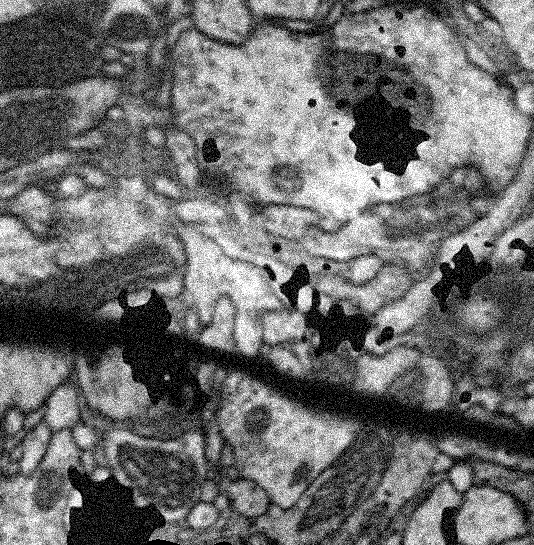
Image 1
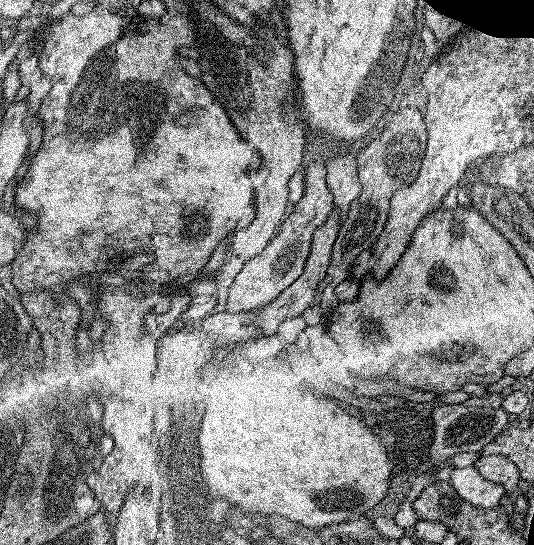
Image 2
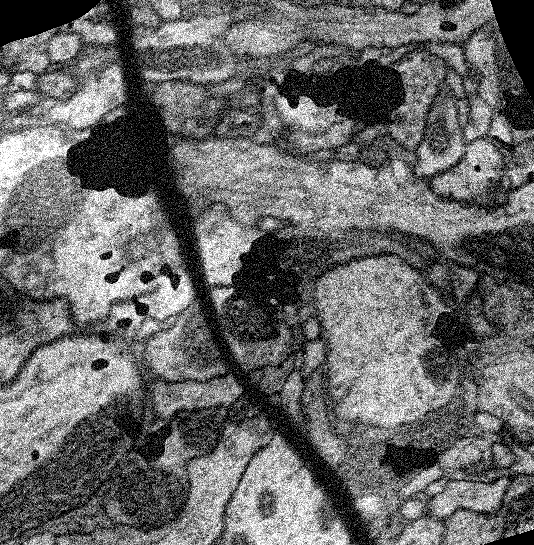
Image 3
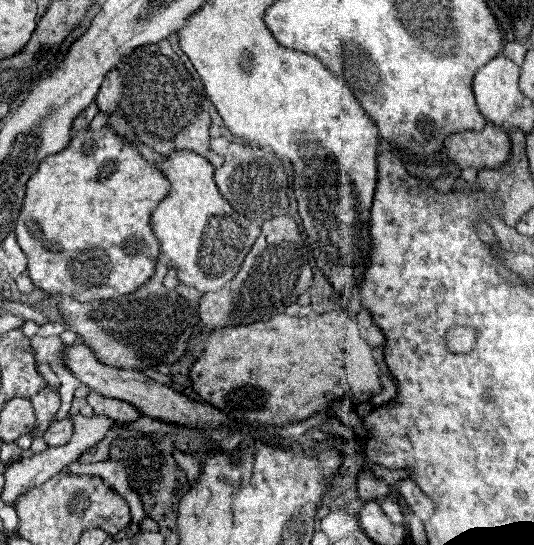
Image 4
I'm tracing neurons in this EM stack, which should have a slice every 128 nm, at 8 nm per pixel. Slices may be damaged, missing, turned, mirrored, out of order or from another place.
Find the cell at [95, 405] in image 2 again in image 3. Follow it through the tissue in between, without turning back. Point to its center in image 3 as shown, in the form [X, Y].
[350, 152]

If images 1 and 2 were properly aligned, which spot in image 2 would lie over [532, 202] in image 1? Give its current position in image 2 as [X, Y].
[244, 11]

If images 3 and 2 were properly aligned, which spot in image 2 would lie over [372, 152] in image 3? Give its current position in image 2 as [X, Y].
[98, 459]

